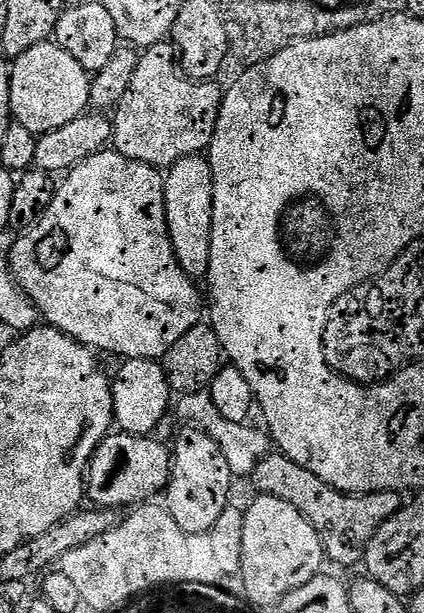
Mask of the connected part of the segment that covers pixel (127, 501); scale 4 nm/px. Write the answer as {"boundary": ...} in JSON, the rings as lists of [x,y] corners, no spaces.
{"boundary":[[[122,431],[108,433],[91,459],[85,482],[86,500],[92,506],[119,511],[122,505],[136,507],[158,498],[171,481],[172,450],[153,440]]]}

